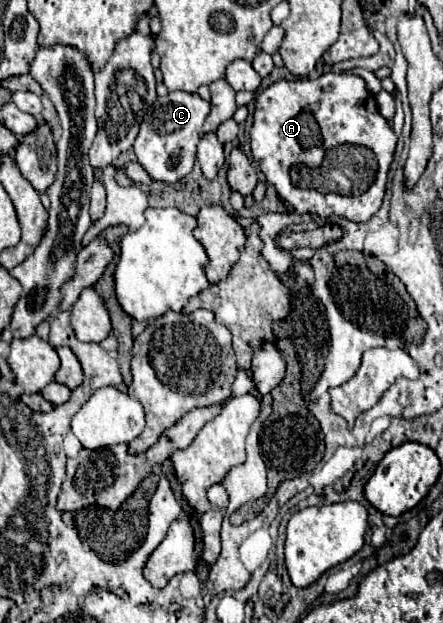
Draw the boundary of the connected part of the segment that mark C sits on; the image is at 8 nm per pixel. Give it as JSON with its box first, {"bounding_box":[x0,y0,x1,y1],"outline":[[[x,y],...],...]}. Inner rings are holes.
{"bounding_box":[133,92,211,182],"outline":[[[171,92],[165,98],[157,98],[153,102],[133,144],[137,162],[147,170],[151,180],[177,182],[191,172],[197,154],[197,142],[201,138],[201,126],[209,114],[209,108],[211,104],[201,100],[199,94],[187,92]]]}

